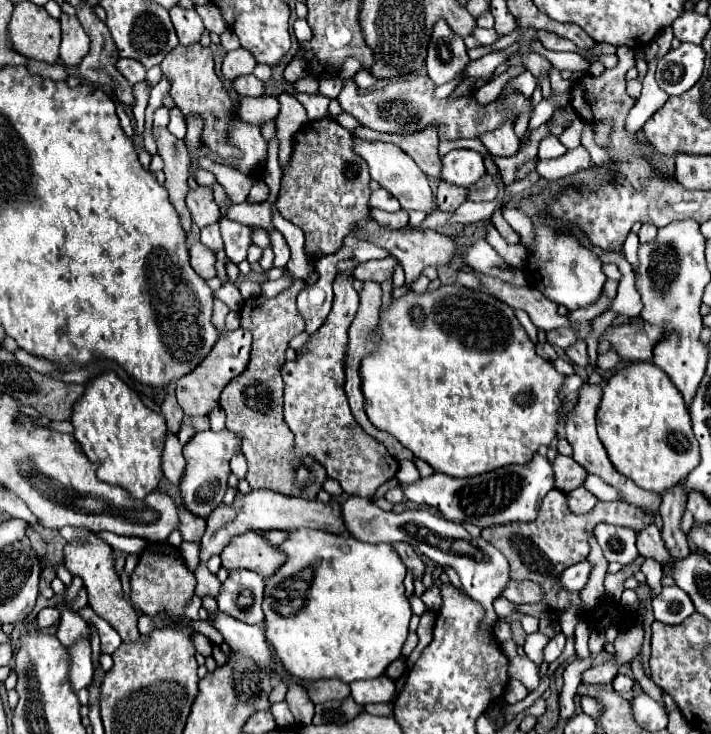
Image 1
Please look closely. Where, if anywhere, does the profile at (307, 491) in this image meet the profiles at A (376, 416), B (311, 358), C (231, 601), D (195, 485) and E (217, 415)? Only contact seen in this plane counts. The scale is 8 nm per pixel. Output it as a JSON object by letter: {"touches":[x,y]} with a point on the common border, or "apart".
{"A":"apart","B":{"touches":[292,431]},"C":"apart","D":{"touches":[238,434]},"E":{"touches":[225,415]}}

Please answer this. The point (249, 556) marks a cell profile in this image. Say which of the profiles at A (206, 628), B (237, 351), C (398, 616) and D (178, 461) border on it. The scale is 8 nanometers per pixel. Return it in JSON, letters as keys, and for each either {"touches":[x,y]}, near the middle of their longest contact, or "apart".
{"A":"apart","B":"apart","C":{"touches":[281,564]},"D":"apart"}

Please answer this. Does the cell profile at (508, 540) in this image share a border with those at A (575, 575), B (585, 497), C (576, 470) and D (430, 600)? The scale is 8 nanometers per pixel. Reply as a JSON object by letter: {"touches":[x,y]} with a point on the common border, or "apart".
{"A":{"touches":[562,573]},"B":{"touches":[575,512]},"C":{"touches":[560,490]},"D":"apart"}

